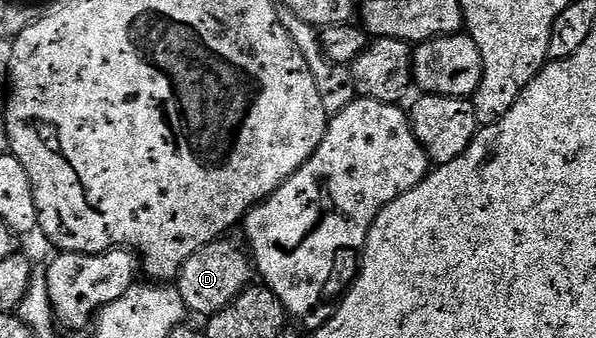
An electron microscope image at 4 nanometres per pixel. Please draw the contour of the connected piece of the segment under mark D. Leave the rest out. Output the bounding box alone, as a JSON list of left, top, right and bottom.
[177,239,253,315]

